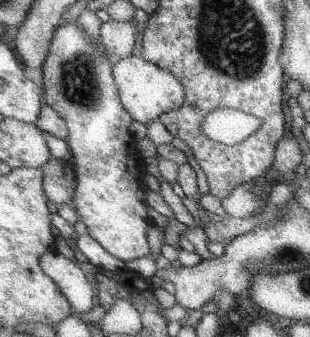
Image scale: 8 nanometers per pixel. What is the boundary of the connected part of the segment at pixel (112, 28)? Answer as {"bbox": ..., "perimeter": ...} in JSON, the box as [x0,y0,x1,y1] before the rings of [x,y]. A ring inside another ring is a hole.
{"bbox":[100,19,136,59],"perimeter":[[[112,19],[102,22],[100,28],[100,41],[106,49],[117,59],[125,58],[132,53],[136,39],[136,27],[131,22],[117,22]]]}

